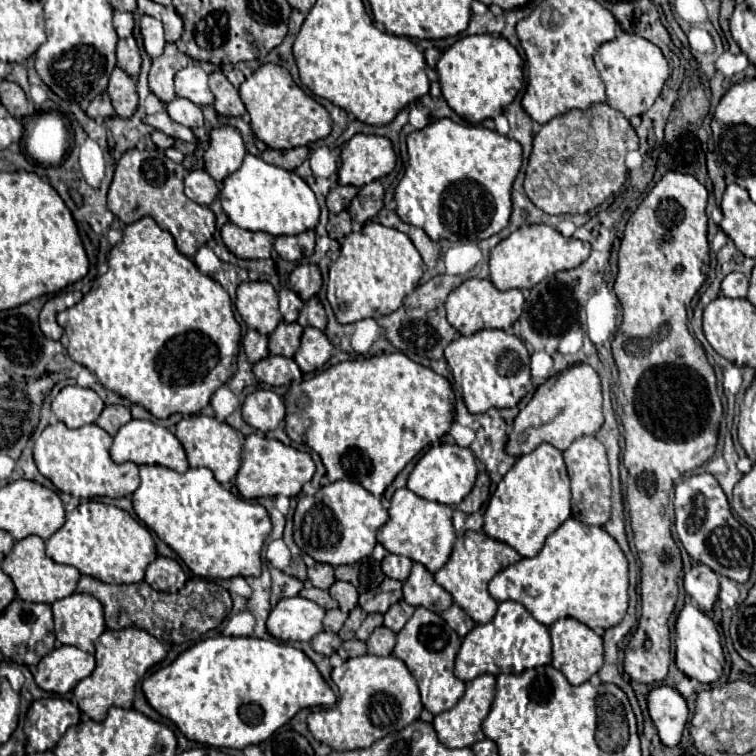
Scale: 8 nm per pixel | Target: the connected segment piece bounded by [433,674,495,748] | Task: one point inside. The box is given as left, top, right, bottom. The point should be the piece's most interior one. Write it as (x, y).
(460, 727)

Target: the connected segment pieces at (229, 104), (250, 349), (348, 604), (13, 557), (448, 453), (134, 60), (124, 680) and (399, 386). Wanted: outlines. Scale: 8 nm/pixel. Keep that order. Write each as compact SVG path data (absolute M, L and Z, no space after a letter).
M213 72L209 76L209 88L215 96L215 110L221 116L237 116L241 118L245 114L245 106L239 98L239 92L231 86L231 82L225 78L223 72Z
M249 330L243 338L243 348L245 348L245 354L247 354L247 362L249 364L255 364L263 358L269 356L269 350L267 350L267 336L261 336L259 332L255 330Z
M335 582L329 588L329 594L333 600L337 600L339 610L343 610L343 612L351 612L357 606L357 590L349 582Z
M27 536L19 542L15 542L11 554L1 562L1 570L13 580L17 596L25 602L45 602L53 604L55 600L61 600L65 596L71 596L75 592L79 570L73 566L57 564L45 554L45 542L39 536Z
M437 444L431 446L415 464L413 472L409 474L407 488L425 500L435 500L453 506L459 504L471 492L475 478L477 478L477 462L469 448L461 448L457 444Z
M133 38L119 40L119 44L117 44L117 66L123 72L127 72L131 78L139 76L141 54L139 54L139 48L137 48L137 44L135 44Z
M125 628L125 630L115 630L115 632L105 630L95 650L97 668L93 670L91 676L83 678L73 690L79 710L85 712L91 720L101 722L107 716L107 710L111 706L131 708L137 680L141 680L153 666L165 660L165 656L167 652L163 644L155 636L147 634L145 630L139 630L139 628Z
M401 352L380 353L367 360L347 360L315 374L301 383L291 383L285 394L285 432L297 444L309 446L323 460L329 482L351 480L381 498L395 476L429 444L447 434L453 424L453 390L433 370L409 360Z

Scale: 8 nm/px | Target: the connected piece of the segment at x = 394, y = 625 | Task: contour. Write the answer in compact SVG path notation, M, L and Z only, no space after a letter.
M399 600L397 604L393 604L387 610L387 614L385 614L385 626L389 630L393 630L393 632L399 632L405 626L405 622L413 616L413 612L415 612L413 606L409 606L405 600Z

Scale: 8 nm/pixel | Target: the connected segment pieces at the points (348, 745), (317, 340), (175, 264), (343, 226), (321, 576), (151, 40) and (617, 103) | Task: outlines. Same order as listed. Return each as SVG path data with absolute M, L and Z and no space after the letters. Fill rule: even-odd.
M363 654L349 658L343 666L333 668L331 678L339 690L337 704L333 708L311 712L307 716L309 732L315 740L331 750L361 750L381 740L391 732L399 732L415 722L423 710L419 688L407 666L395 656L371 656Z
M305 328L301 336L301 346L295 352L295 362L299 364L301 372L315 372L323 368L323 364L331 358L333 346L329 344L327 336L317 328Z
M145 216L129 226L125 226L123 230L123 238L119 244L115 244L109 252L109 270L97 278L95 286L89 290L87 296L83 296L83 300L67 310L63 310L59 316L57 316L57 322L59 326L65 330L67 338L69 338L69 344L67 344L67 352L71 356L73 362L89 368L97 378L99 382L113 390L115 394L127 398L131 404L141 404L145 410L149 410L155 418L169 418L171 414L179 412L179 414L197 414L201 412L207 404L209 404L209 398L211 394L221 386L225 384L233 372L235 372L235 364L237 364L237 354L239 354L239 338L241 338L241 328L233 316L233 310L231 310L231 298L229 294L219 286L219 282L215 282L211 276L205 276L197 270L195 262L187 256L183 256L177 248L175 248L175 242L173 242L173 236L167 232L167 230L161 230L155 220L151 216Z
M343 210L341 214L331 214L329 216L329 224L327 224L327 232L331 238L335 240L343 240L349 232L352 232L352 218L349 218L347 210Z
M313 564L309 568L309 580L315 588L323 588L327 590L333 582L335 582L335 576L333 576L333 568L327 566L327 564Z
M141 14L141 36L143 36L143 44L145 50L151 58L157 58L163 52L165 46L165 38L163 38L163 24L157 18L151 18L147 14Z
M619 32L615 40L601 44L593 58L607 88L607 104L619 110L625 118L643 114L661 94L661 88L669 78L669 64L661 50L637 34Z

